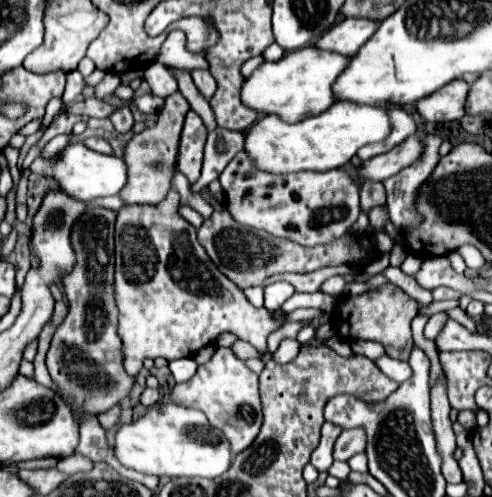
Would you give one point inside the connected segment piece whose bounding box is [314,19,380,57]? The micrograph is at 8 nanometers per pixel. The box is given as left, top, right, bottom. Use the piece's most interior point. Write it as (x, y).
(345, 38)

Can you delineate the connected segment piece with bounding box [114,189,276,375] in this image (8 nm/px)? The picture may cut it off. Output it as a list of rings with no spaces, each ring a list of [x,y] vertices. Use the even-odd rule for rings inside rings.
[[[172,189],[158,205],[124,205],[116,215],[118,335],[124,349],[124,369],[130,375],[142,371],[146,357],[166,357],[168,361],[192,357],[222,333],[234,333],[266,355],[266,337],[276,331],[266,307],[256,309],[210,261],[198,243],[196,229],[182,219],[178,207],[180,195]]]

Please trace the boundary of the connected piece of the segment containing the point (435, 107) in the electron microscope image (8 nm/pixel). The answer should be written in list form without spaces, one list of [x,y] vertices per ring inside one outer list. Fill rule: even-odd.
[[[456,79],[444,85],[436,93],[416,101],[416,111],[430,123],[448,123],[464,117],[464,101],[470,85],[464,79]]]

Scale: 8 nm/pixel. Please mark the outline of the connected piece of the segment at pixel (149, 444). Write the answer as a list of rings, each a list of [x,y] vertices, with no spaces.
[[[164,395],[164,413],[158,407],[150,407],[138,421],[120,425],[114,437],[116,459],[130,469],[158,477],[218,477],[228,471],[234,453],[228,449],[228,441],[220,429],[214,429],[204,413],[182,405],[172,405]]]

